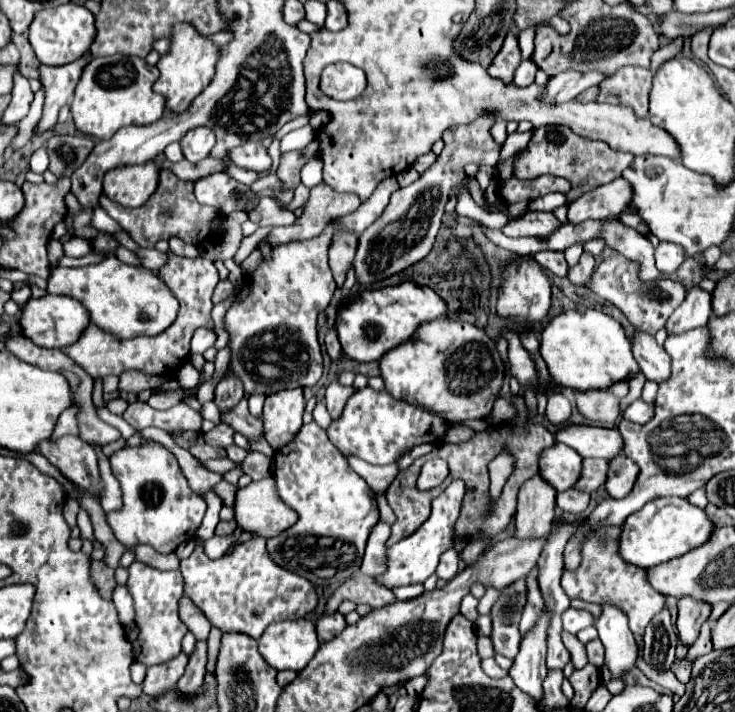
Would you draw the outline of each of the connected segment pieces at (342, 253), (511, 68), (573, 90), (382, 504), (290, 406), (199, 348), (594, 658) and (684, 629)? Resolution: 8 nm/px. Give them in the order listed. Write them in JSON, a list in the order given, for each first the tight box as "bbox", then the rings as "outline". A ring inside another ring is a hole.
[{"bbox":[329,234,357,288],"outline":[[[337,234],[333,237],[333,244],[329,248],[329,266],[337,288],[343,288],[347,270],[353,266],[353,256],[357,248],[357,238],[351,234]]]},{"bbox":[487,26,519,84],"outline":[[[513,26],[503,42],[503,48],[495,56],[495,60],[491,62],[487,72],[491,74],[491,78],[499,78],[499,80],[511,84],[517,66],[519,66],[519,48],[517,48],[517,32]]]},{"bbox":[543,70,605,104],"outline":[[[567,70],[561,72],[557,76],[551,76],[545,86],[543,86],[543,102],[555,102],[555,104],[563,104],[569,102],[571,98],[577,98],[583,90],[587,90],[589,86],[599,84],[601,80],[605,80],[605,76],[601,72],[587,72],[587,74],[579,74],[575,70]]]},{"bbox":[377,496,395,526],"outline":[[[377,496],[377,504],[379,504],[379,510],[381,510],[381,522],[387,522],[389,526],[395,522],[395,514],[393,510],[389,508],[385,496]]]},{"bbox":[261,388,303,450],"outline":[[[303,388],[279,390],[267,396],[261,418],[265,426],[265,438],[273,450],[279,450],[279,446],[285,446],[291,442],[291,438],[295,438],[301,428],[303,410]]]},{"bbox":[191,328,217,354],"outline":[[[199,328],[191,340],[191,352],[203,354],[207,348],[211,348],[215,344],[215,340],[217,340],[217,334],[213,328]]]},{"bbox":[587,638,605,668],"outline":[[[599,638],[597,640],[591,640],[587,644],[587,654],[589,654],[589,662],[593,666],[597,666],[597,668],[605,662],[605,648],[603,648],[603,644],[601,644]]]},{"bbox":[677,598,711,648],"outline":[[[681,598],[677,608],[679,608],[679,618],[677,618],[679,640],[681,640],[681,644],[691,648],[699,636],[701,624],[711,614],[711,606],[705,602],[695,602],[693,598]]]}]

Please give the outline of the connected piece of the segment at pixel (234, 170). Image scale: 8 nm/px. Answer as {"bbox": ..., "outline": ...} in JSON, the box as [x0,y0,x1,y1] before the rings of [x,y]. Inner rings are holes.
{"bbox":[225,162,257,184],"outline":[[[229,162],[227,164],[227,168],[225,168],[225,174],[229,174],[231,178],[235,178],[237,182],[241,182],[241,184],[251,184],[251,182],[255,182],[257,180],[257,172],[249,172],[249,170],[243,170],[243,168],[237,168],[233,162]]]}

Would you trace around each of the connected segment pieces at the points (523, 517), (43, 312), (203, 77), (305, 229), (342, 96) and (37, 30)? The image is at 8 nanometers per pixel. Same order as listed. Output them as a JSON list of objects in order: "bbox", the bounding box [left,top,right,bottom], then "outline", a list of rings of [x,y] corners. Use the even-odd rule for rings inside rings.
[{"bbox":[515,472,557,538],"outline":[[[539,472],[521,486],[515,514],[515,536],[531,538],[551,532],[555,518],[555,494],[557,490],[543,480]]]},{"bbox":[21,296,89,348],"outline":[[[43,296],[43,298],[31,298],[25,306],[23,306],[23,314],[21,314],[21,326],[23,326],[23,334],[33,340],[37,346],[45,346],[45,348],[67,348],[71,344],[77,342],[79,334],[83,334],[83,328],[89,326],[89,318],[87,318],[87,310],[83,310],[81,302],[75,302],[75,298],[71,296]]]},{"bbox":[153,24,219,112],"outline":[[[191,24],[175,26],[171,52],[167,56],[161,56],[157,64],[161,74],[159,74],[159,80],[153,84],[153,90],[165,98],[165,110],[185,112],[195,100],[195,96],[201,94],[209,86],[215,74],[217,58],[219,58],[219,48],[205,36],[199,36]]]},{"bbox":[265,184,361,248],"outline":[[[319,184],[311,188],[311,196],[305,204],[303,216],[293,226],[271,228],[265,240],[271,244],[271,248],[275,248],[279,244],[293,242],[293,240],[315,238],[323,232],[327,222],[355,212],[359,204],[361,202],[355,194],[339,194],[331,190],[327,184]]]},{"bbox":[320,62,365,100],"outline":[[[339,62],[324,68],[320,87],[323,94],[335,100],[351,100],[365,90],[365,74],[361,68]]]},{"bbox":[29,4,95,66],"outline":[[[63,4],[57,8],[47,8],[39,12],[29,28],[29,42],[41,64],[47,66],[63,66],[81,58],[95,40],[95,16],[79,4]]]}]

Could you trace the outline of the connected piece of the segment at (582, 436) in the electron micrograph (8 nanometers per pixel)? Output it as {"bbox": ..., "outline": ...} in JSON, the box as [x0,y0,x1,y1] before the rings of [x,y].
{"bbox":[557,426,623,460],"outline":[[[567,426],[557,432],[557,442],[571,446],[583,458],[611,460],[623,452],[623,438],[615,428]]]}

